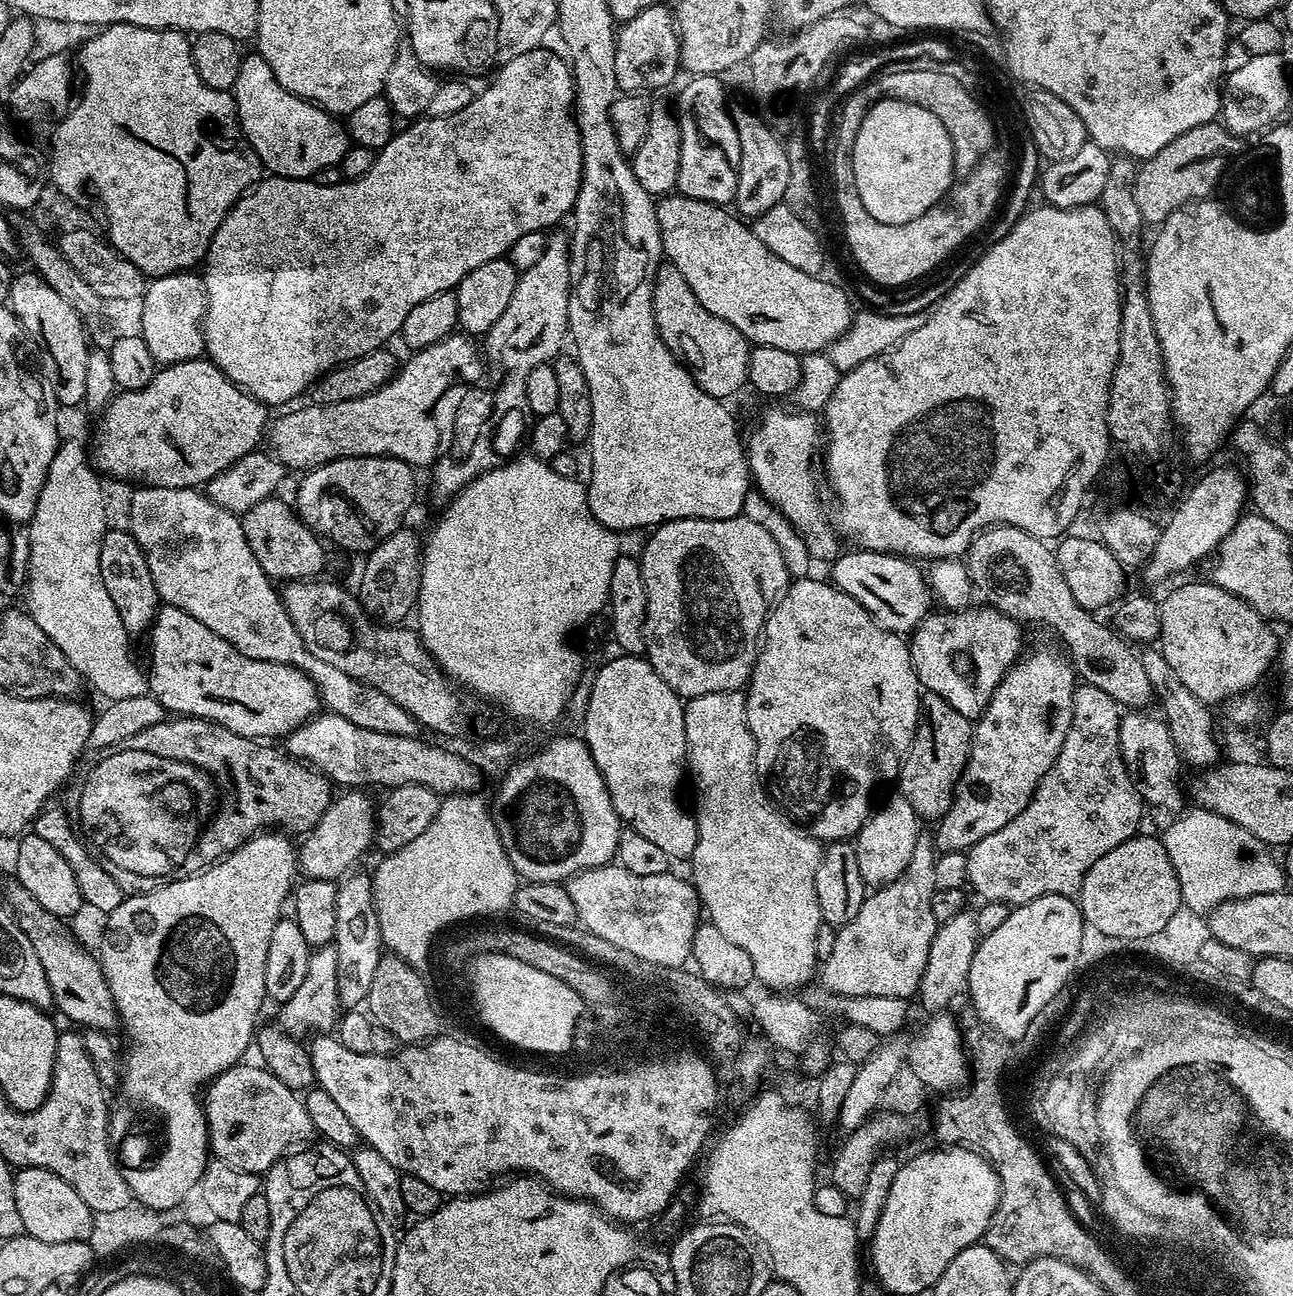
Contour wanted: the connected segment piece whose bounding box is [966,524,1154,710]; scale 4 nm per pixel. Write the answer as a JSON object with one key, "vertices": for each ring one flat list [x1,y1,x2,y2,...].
{"vertices":[[997,524,972,539,966,553,966,567,973,589,988,599,985,600,987,607,997,608,1025,625,1049,624,1064,639,1063,647,1081,681,1109,694,1128,710,1144,710,1149,707,1148,703,1153,703,1150,677,1146,675,1137,649,1115,627,1108,625,1107,628,1096,620,1100,618,1074,602,1066,578,1062,578,1062,570,1058,570,1055,551,1045,541,1034,538,1034,534,1026,534,1026,530]]}

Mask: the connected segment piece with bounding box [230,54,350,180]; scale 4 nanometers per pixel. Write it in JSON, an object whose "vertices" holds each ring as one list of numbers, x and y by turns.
{"vertices":[[251,55,241,59,238,79,230,91,236,101,236,118,240,121,240,128,248,139,248,145,258,154,261,165,273,176,295,180,315,177,315,172,323,168,335,169,350,147,345,125,331,112,292,96,276,81,266,58]]}

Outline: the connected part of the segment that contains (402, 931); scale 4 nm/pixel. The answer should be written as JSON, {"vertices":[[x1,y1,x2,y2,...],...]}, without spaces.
{"vertices":[[441,803,438,814,434,818,434,822,430,822,430,826,426,826,426,830,422,830,422,834,418,834,418,838,414,838,414,842,406,842,406,846,402,846,402,850,385,855,384,861,377,866,376,872,371,873,372,877,372,897,376,903,376,913,378,914,378,922,380,923,380,938,383,947,389,953,396,955,405,962,411,964,413,968,423,969,423,964,429,963,432,955,432,943,444,929,448,929,453,925,459,925,461,922,471,921,473,918,492,918,495,912,504,912,507,908,513,907,516,890,518,887,518,877,514,866,510,862,510,858,506,858,506,850,502,846,502,838,500,832,496,829,496,822,492,819,492,814,487,803,484,804,448,804]]}

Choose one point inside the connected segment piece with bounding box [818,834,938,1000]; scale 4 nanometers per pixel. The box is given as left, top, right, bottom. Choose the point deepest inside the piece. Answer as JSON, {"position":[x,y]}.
{"position":[883,950]}

